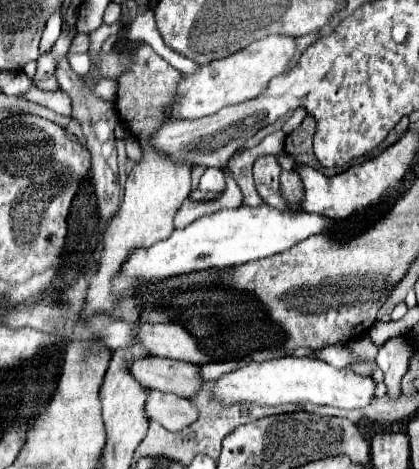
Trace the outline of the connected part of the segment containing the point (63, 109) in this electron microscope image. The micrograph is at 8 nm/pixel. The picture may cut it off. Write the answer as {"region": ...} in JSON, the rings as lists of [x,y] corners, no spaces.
{"region":[[[33,87],[27,95],[23,95],[23,99],[29,99],[33,103],[47,107],[47,109],[53,109],[59,115],[71,116],[72,114],[71,97],[61,89],[55,93],[45,93],[45,91],[39,91],[37,87]]]}

